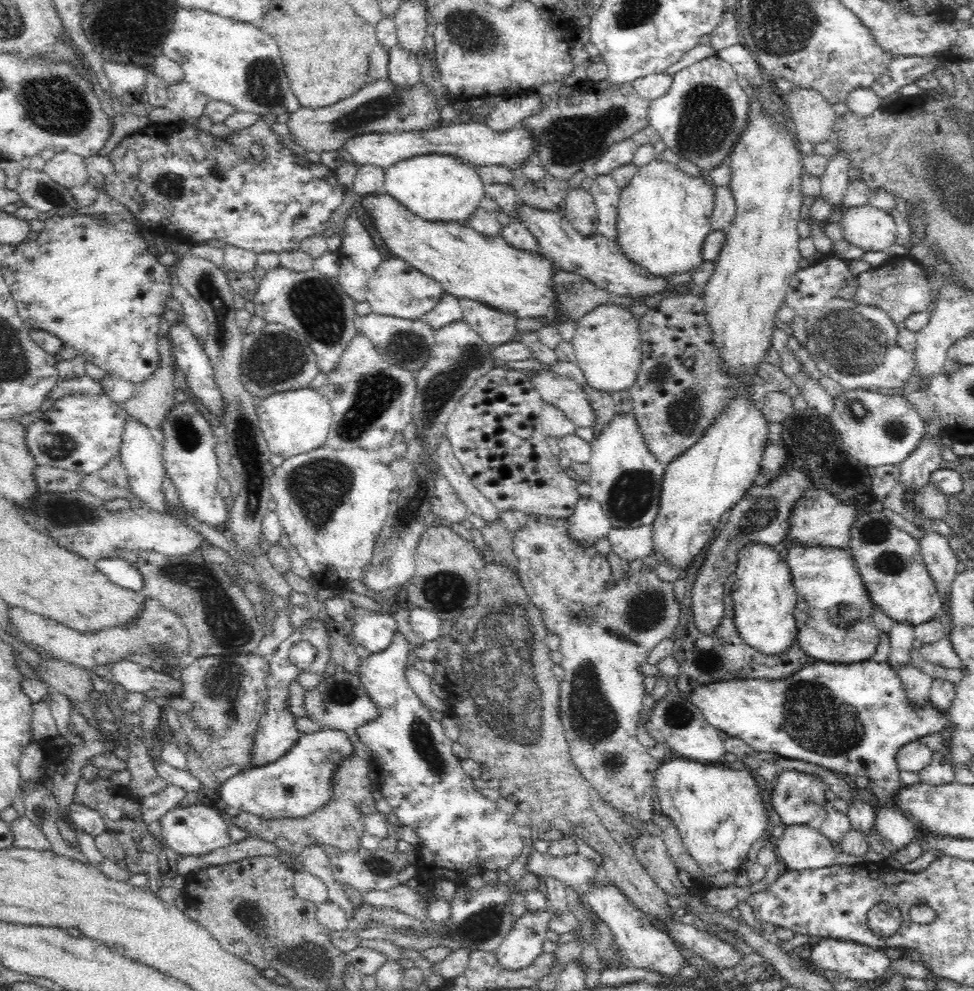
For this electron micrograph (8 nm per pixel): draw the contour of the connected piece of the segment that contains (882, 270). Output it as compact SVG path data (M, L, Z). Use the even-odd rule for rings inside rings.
M912 258L886 262L884 266L873 267L856 277L858 279L858 288L856 288L853 301L882 309L900 326L904 324L905 318L910 314L922 312L928 308L931 301L928 277Z

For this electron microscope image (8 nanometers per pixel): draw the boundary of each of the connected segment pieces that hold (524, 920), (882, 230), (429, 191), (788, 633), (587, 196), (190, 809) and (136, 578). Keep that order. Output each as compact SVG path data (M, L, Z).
M526 912L520 916L494 952L502 968L522 970L534 962L542 953L552 916L551 912Z
M866 204L843 211L838 223L844 240L863 252L882 252L896 242L898 230L890 213Z
M436 154L410 157L386 169L382 191L394 196L408 211L423 220L456 222L466 227L485 197L485 185L476 166L452 156Z
M745 544L738 551L738 562L731 577L734 621L739 636L761 654L780 654L797 640L795 618L798 598L785 555L773 545Z
M575 189L569 192L563 214L578 232L584 235L597 234L597 207L589 190Z
M209 801L195 802L186 807L174 806L160 818L160 824L161 836L168 844L168 848L182 856L202 856L234 842L228 834L231 825L228 825Z
M117 556L100 559L94 562L96 568L116 586L142 592L144 579L135 563L130 563Z

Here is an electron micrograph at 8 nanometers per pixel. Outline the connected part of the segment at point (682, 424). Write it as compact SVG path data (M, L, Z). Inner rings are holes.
M674 295L666 297L656 306L649 308L639 318L642 354L638 376L629 388L634 405L633 413L644 435L648 450L660 464L670 464L677 456L686 452L725 411L727 402L743 387L721 366L721 356L714 346L712 331L706 320L703 296Z

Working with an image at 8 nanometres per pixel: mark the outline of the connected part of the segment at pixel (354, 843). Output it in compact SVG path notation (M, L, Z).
M353 752L335 769L332 783L332 800L326 802L318 812L306 818L262 818L249 812L240 811L232 820L232 825L246 830L250 838L259 838L266 842L273 842L276 848L285 852L301 853L306 846L336 846L341 851L354 850L361 846L360 838L365 831L365 815L358 810L358 806L367 800L373 792L369 774L374 770L373 762L359 758Z

